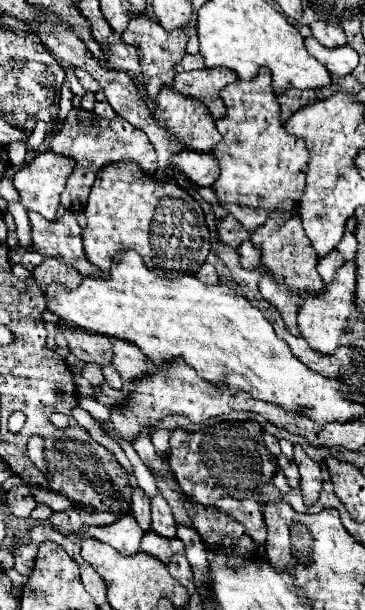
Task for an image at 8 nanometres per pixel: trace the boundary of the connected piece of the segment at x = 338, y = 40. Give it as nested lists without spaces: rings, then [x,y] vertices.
[[[312,22],[310,24],[312,36],[324,44],[326,48],[336,48],[336,46],[344,46],[346,44],[346,36],[342,26],[334,26],[330,22]]]

